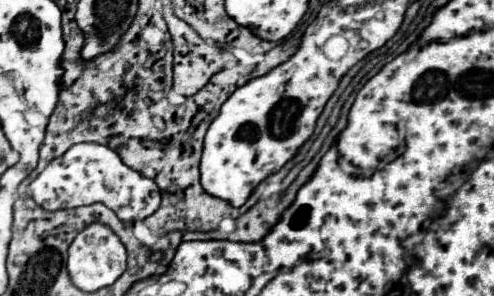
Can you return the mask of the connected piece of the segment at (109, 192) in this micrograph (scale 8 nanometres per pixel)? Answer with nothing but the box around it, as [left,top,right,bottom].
[29,143,161,225]

